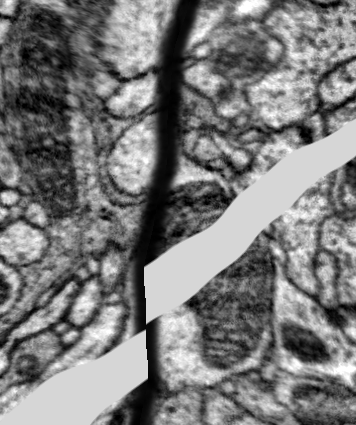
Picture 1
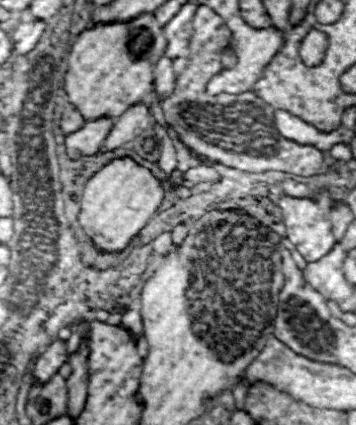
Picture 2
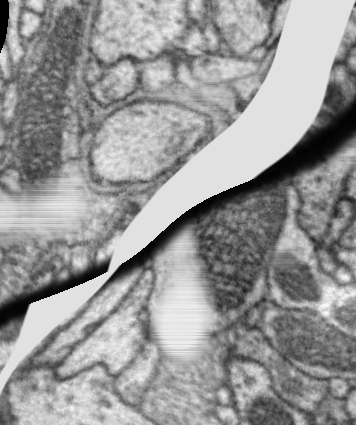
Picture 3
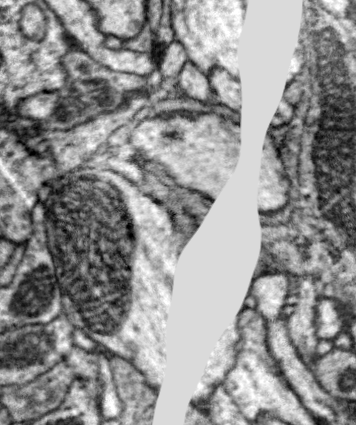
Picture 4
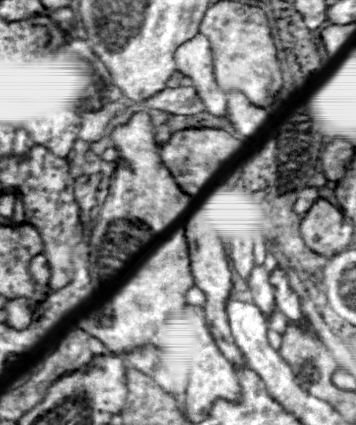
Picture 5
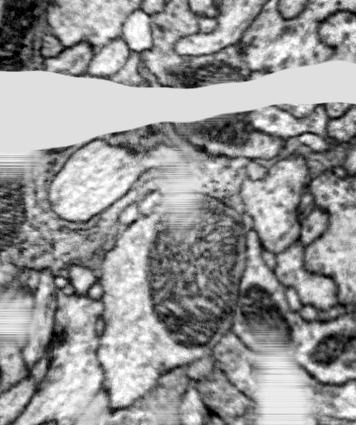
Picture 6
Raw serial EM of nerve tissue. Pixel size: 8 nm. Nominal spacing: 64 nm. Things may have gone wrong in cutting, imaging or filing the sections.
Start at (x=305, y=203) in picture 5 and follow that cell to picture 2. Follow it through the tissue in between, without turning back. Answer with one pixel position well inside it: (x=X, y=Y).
(x=1, y=229)

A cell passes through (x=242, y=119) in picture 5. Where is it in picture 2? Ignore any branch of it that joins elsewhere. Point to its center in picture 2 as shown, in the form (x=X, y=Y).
(x=87, y=141)

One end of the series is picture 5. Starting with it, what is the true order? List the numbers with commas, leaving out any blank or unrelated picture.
5, 1, 3, 4, 6, 2

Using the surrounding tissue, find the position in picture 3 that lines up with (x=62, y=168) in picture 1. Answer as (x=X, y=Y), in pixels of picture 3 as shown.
(x=51, y=139)

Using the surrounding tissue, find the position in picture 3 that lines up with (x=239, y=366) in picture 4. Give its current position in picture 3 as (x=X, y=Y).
(x=131, y=330)

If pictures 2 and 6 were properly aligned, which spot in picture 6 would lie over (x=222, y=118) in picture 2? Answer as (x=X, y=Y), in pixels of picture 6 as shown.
(x=195, y=75)

